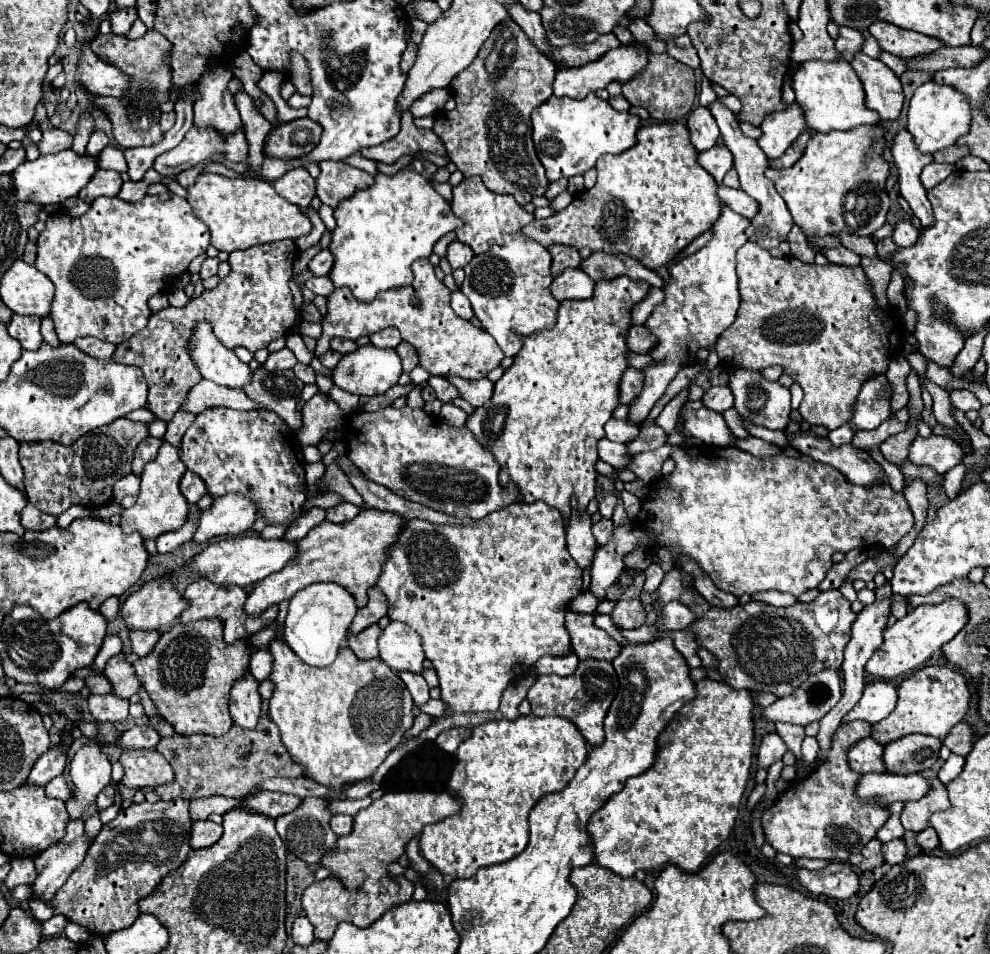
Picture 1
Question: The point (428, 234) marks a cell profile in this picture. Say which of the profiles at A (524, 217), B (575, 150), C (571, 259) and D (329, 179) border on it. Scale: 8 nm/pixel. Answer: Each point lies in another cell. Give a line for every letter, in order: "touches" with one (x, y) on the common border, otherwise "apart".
A: touches (457, 216)
B: apart
C: apart
D: touches (354, 192)

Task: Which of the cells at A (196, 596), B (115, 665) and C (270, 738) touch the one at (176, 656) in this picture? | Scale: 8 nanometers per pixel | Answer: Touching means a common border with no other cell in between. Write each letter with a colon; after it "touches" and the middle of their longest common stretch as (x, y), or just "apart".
A: touches (221, 626)
B: touches (137, 675)
C: touches (204, 733)

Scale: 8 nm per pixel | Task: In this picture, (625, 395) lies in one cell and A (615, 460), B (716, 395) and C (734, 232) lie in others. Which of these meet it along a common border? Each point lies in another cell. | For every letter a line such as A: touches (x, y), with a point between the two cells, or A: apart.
A: apart
B: apart
C: touches (641, 387)

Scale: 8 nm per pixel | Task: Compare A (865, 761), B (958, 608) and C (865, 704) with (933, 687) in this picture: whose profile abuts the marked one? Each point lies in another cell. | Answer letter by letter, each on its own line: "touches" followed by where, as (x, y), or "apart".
A: touches (877, 741)
B: touches (915, 669)
C: touches (892, 710)

